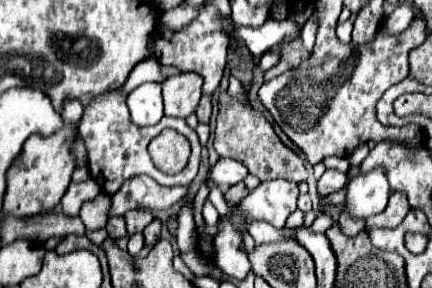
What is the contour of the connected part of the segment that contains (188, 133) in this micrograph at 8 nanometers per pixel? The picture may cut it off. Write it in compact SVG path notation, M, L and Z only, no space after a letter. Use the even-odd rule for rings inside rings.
M109 91L109 93L103 93L99 95L97 99L93 99L87 107L85 107L85 115L81 119L81 125L79 125L79 135L83 137L83 141L87 143L87 151L89 151L89 175L91 179L95 179L99 183L99 187L113 195L121 185L123 181L135 177L135 175L149 175L153 177L159 185L189 185L195 175L197 175L197 169L199 169L199 155L201 155L201 143L199 143L199 137L195 133L195 129L187 127L185 119L179 119L179 117L163 117L155 127L137 127L131 123L129 119L129 111L127 111L127 105L125 105L125 95L123 93L115 93L115 91ZM165 127L171 127L175 131L179 131L181 135L185 135L191 143L191 157L189 157L189 163L187 167L177 173L177 175L163 175L159 173L159 169L153 165L149 153L147 153L147 145L149 141L159 135Z

